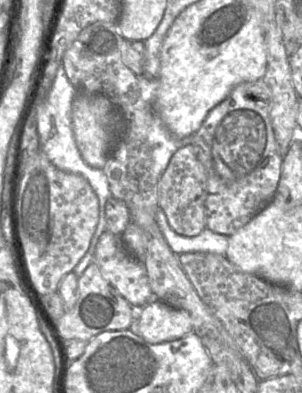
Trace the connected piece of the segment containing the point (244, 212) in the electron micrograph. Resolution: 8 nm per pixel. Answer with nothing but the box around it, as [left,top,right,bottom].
[191,79,283,236]

